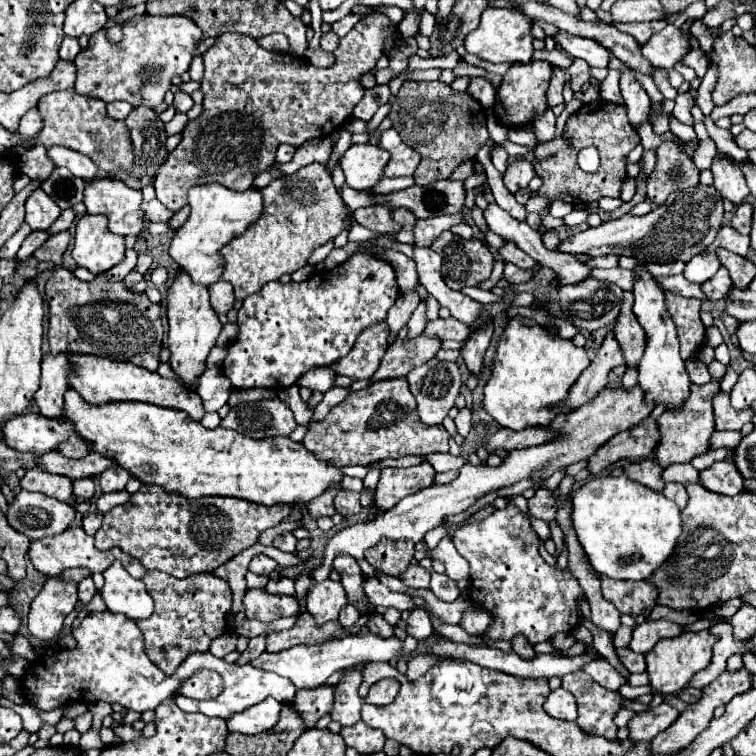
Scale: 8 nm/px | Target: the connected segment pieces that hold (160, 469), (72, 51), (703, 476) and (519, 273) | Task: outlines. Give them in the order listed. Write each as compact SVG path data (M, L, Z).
M69 387L65 395L65 413L63 419L75 423L75 433L91 443L91 451L101 453L113 459L119 467L127 469L131 477L139 479L147 485L161 485L165 491L177 491L187 499L197 497L239 497L261 505L275 505L275 503L299 503L311 501L321 495L327 487L337 485L343 479L343 473L319 461L311 451L303 447L303 443L295 443L289 437L265 437L265 439L251 439L233 429L217 427L205 429L199 421L193 421L185 411L165 409L149 403L107 403L103 407L93 407L91 403L83 401L81 395Z
M65 37L63 43L61 43L61 49L59 49L59 57L61 57L61 59L67 59L67 61L73 61L79 51L81 51L81 49L79 49L77 39L75 39L75 37Z
M717 461L711 467L699 471L699 481L707 491L719 495L737 495L743 491L743 477L731 461Z
M507 263L507 265L505 265L505 271L503 271L503 279L505 279L507 283L511 283L511 285L527 283L527 281L531 281L531 279L537 275L539 269L541 269L541 265L531 267L531 271L523 271L523 269L519 269L519 267Z

